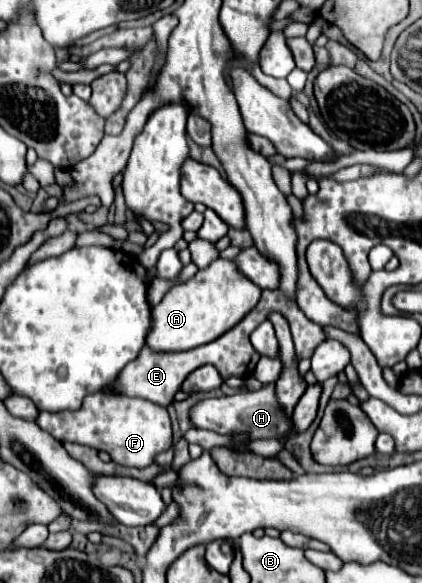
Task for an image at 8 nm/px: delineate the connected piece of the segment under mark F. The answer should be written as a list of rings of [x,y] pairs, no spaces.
[[[102,391],[88,395],[76,411],[40,411],[36,423],[58,441],[72,441],[106,451],[114,463],[126,467],[148,467],[154,463],[154,455],[172,447],[172,425],[168,411],[162,405],[114,397]]]

